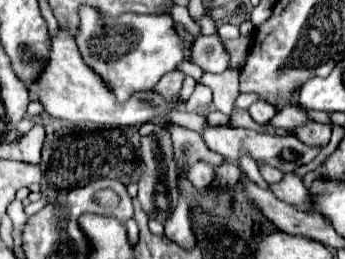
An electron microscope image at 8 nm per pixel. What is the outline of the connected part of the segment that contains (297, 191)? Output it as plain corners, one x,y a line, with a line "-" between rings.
286,174
282,178
280,184
276,186
270,186
272,194
280,200
284,200
286,204
294,206
296,210
302,210
302,212
312,212
312,206
308,204
308,192
306,192
306,186
302,184
300,178
296,178
294,174

